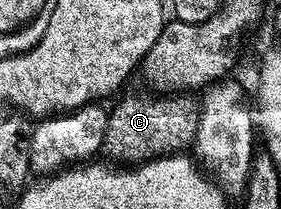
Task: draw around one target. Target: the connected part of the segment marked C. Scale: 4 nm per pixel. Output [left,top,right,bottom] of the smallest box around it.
[102,92,199,164]

